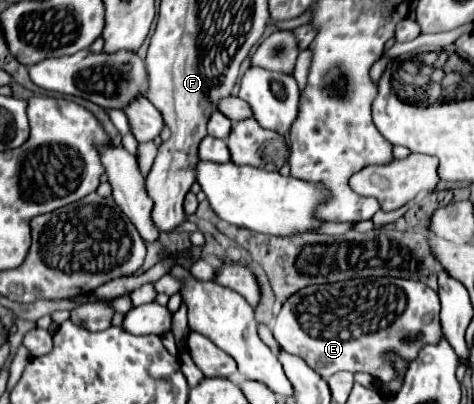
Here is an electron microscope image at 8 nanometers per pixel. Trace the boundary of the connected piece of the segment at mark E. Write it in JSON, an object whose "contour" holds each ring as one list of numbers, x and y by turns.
{"contour":[[395,277,311,285,287,299,275,317,273,335,287,353,307,361,323,379,339,371,349,371,367,373,389,383,399,373,385,355,397,355,411,363,425,345,441,341,439,295,421,281]]}

